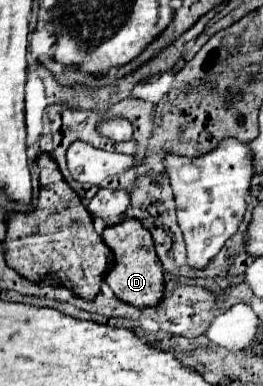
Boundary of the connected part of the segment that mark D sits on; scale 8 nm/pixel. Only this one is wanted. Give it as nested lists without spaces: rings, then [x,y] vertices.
[[[127,217],[127,223],[119,223],[119,227],[107,227],[103,233],[103,241],[113,251],[115,257],[115,265],[107,273],[105,281],[111,287],[111,291],[117,295],[117,299],[133,307],[159,305],[163,299],[165,277],[163,277],[163,267],[159,263],[159,257],[155,255],[153,249],[151,233],[137,219]]]

